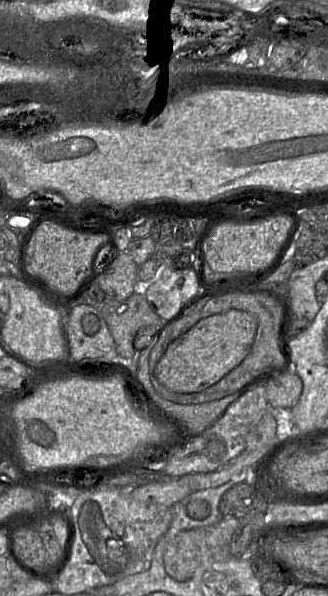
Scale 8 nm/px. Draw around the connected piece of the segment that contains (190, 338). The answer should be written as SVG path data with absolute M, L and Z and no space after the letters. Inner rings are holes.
M230 309L201 319L175 339L155 368L156 379L178 393L193 393L217 383L249 354L255 340L258 319L255 315Z

